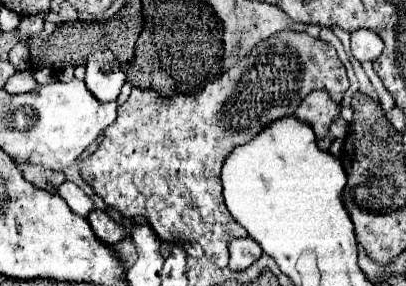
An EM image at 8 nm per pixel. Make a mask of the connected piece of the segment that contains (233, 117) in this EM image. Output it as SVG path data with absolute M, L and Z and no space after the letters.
M281 31L281 33L275 33L275 35L271 35L269 39L263 39L259 45L255 45L243 59L239 59L239 63L237 63L235 67L227 69L221 77L207 81L207 85L205 85L199 93L189 93L189 95L187 95L187 93L171 93L171 95L163 95L163 93L155 91L155 89L133 89L131 95L129 95L129 99L127 99L123 105L119 105L119 111L117 111L119 117L117 117L117 121L115 121L111 127L107 127L107 131L103 133L103 143L99 145L99 149L97 149L91 157L87 157L87 159L83 159L83 161L79 163L79 173L81 173L83 181L85 181L87 185L93 187L95 195L99 195L99 197L105 201L107 209L115 209L115 211L119 211L123 217L143 215L143 217L149 221L151 229L159 235L161 241L167 241L167 243L173 243L173 245L183 245L183 243L187 243L187 241L197 241L197 243L201 243L201 247L205 249L205 255L207 255L217 267L223 269L227 267L229 262L229 241L235 239L235 237L247 237L247 231L231 217L231 213L227 211L227 207L225 207L225 203L223 203L223 185L221 185L221 167L223 167L223 159L225 159L237 145L249 143L255 135L259 135L259 131L261 131L263 127L267 127L267 123L275 123L275 119L285 119L287 115L293 115L293 109L297 107L295 101L299 103L299 101L305 99L305 95L309 95L311 91L320 89L325 89L325 91L329 93L329 97L331 97L335 103L341 103L345 91L349 89L349 81L347 81L347 75L345 75L345 67L343 67L343 63L339 61L339 57L337 57L337 53L335 53L335 47L331 47L329 43L323 43L321 39L315 39L315 37L307 35L307 33L299 33L299 31Z

